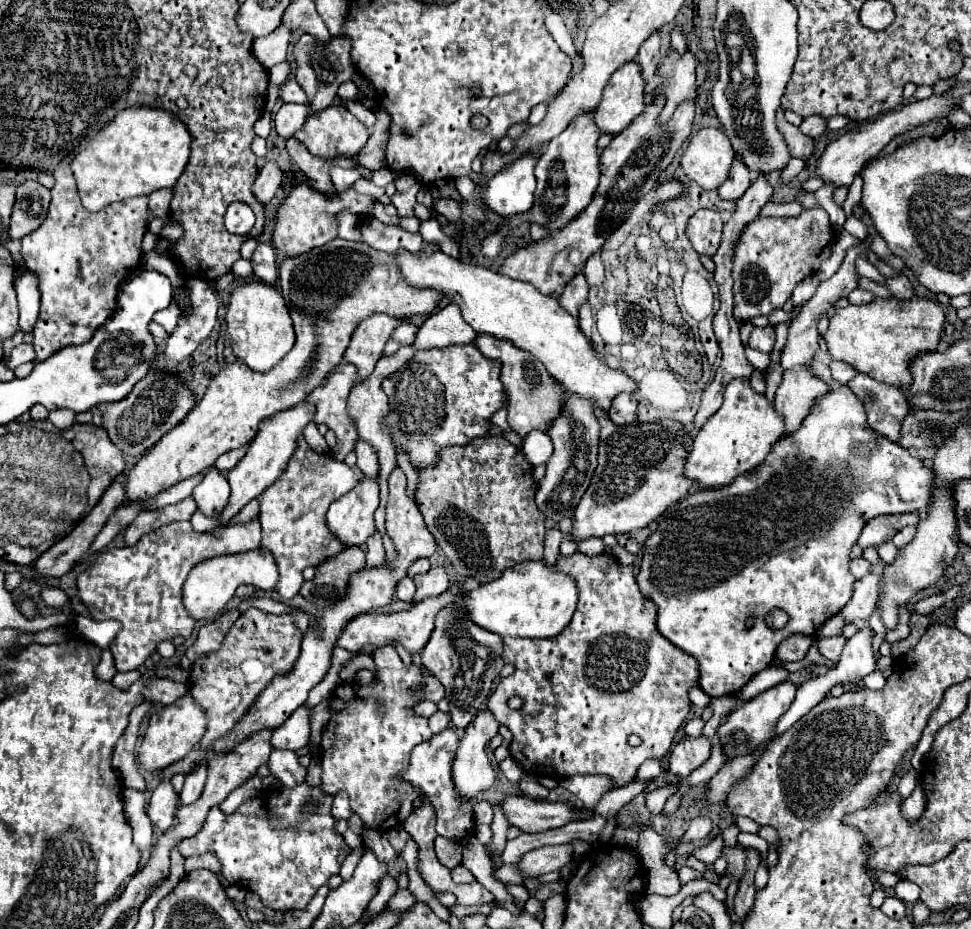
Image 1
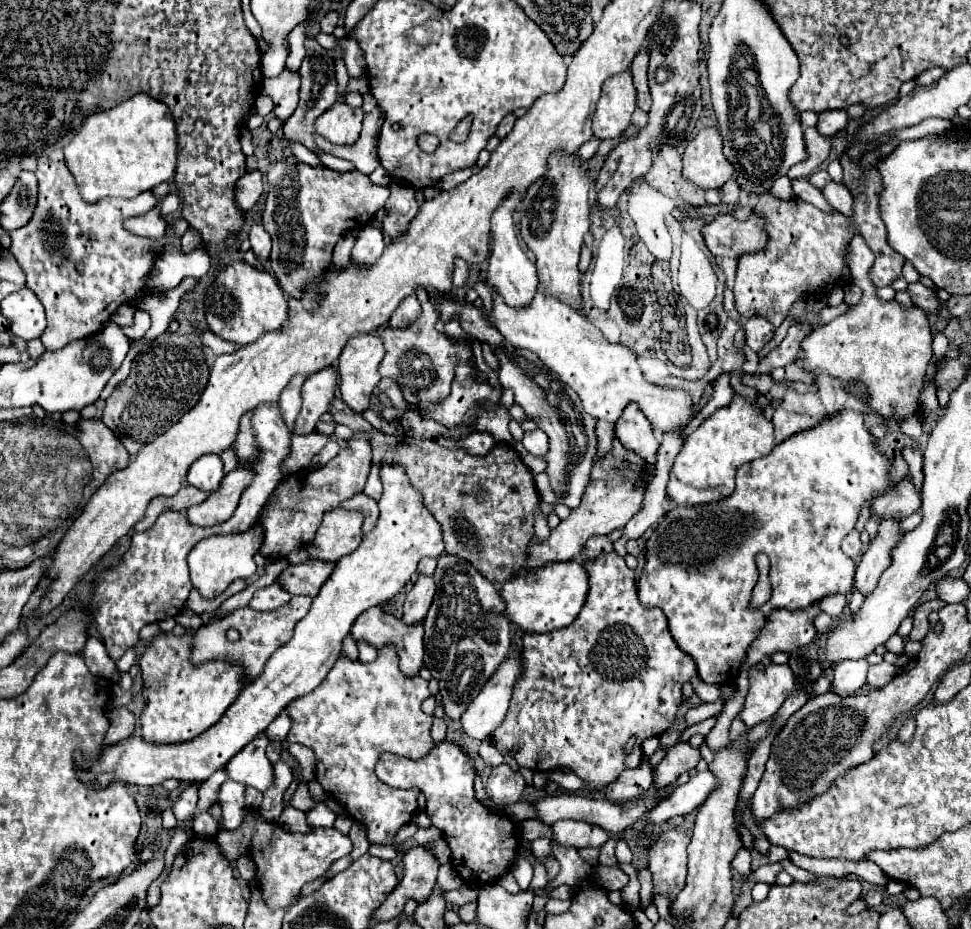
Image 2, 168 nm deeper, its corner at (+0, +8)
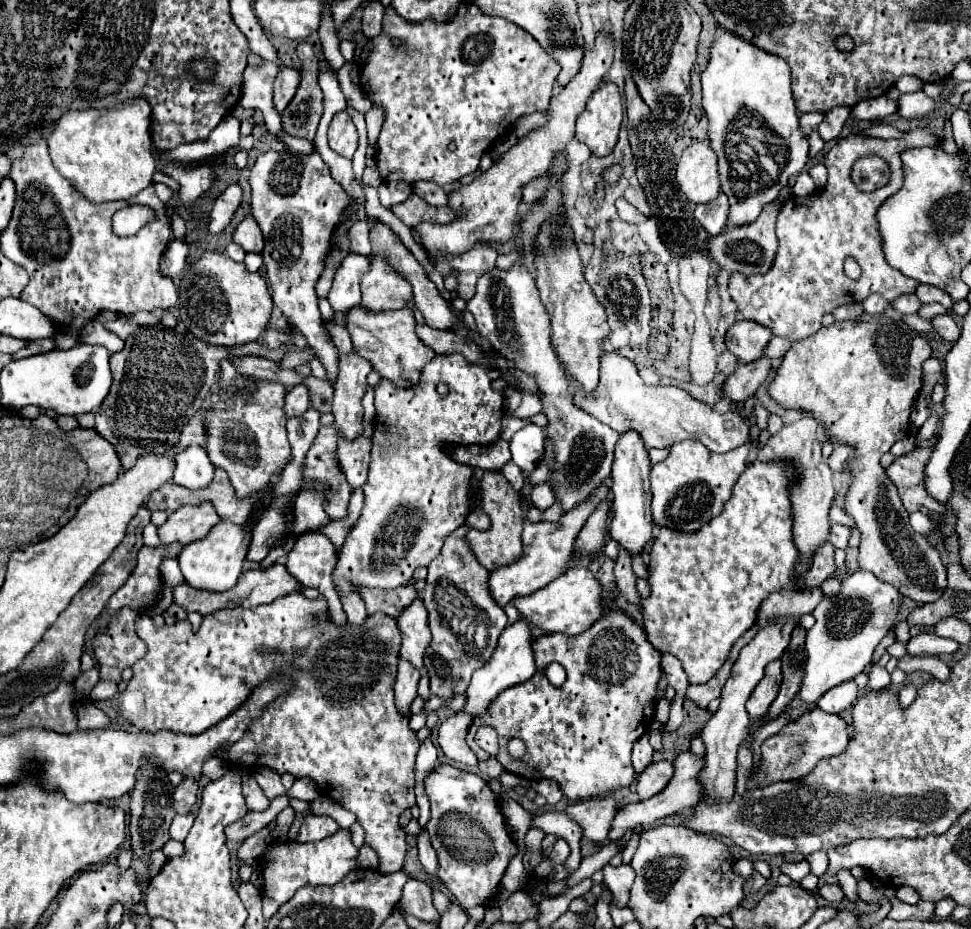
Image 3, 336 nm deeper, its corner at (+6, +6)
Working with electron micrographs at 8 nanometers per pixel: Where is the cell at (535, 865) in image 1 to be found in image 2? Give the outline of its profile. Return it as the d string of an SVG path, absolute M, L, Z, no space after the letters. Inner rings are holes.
M561 820L551 826L553 842L563 848L585 848L585 846L601 846L609 838L607 832L599 826L581 822L581 820Z

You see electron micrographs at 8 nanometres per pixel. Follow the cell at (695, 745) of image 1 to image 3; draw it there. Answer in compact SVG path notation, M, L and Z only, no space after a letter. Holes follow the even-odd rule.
M653 762L651 766L647 766L639 778L637 778L637 794L639 798L647 800L649 796L655 796L657 792L661 792L667 782L671 780L673 776L673 764L671 762Z

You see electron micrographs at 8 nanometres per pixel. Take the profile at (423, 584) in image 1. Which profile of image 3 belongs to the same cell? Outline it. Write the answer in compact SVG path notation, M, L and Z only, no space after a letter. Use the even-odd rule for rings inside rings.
M415 600L409 608L405 608L397 618L397 624L403 638L401 656L409 660L417 670L421 670L425 650L431 644L431 632L427 626L427 612L423 608L423 602Z

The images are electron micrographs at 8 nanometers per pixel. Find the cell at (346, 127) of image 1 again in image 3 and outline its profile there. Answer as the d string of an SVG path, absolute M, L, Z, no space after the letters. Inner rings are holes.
M345 110L337 112L331 120L329 148L333 148L333 152L337 152L345 158L353 158L353 154L357 150L357 130L355 130L351 116Z

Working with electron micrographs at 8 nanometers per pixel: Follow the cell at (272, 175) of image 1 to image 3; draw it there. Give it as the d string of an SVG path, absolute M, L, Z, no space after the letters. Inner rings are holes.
M231 184L225 192L221 192L215 198L215 204L213 204L209 220L207 220L207 232L209 234L219 234L231 222L235 210L241 204L241 196L243 196L241 186Z

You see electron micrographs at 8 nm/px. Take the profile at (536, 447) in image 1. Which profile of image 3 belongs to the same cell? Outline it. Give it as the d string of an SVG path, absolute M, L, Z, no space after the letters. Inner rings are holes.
M527 424L509 442L511 460L523 470L523 474L531 474L545 454L545 440L543 430L535 424Z

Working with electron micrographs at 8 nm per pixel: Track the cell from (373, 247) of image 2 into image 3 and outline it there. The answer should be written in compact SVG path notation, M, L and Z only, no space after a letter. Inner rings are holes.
M359 254L345 256L345 260L341 262L341 268L337 268L333 286L327 296L333 312L345 312L355 304L361 304L359 278L367 272L367 268L369 268L367 256L359 256Z

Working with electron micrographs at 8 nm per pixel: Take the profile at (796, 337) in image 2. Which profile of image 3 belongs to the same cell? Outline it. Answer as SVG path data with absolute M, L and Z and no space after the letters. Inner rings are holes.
M765 356L751 364L741 364L737 368L737 372L733 372L733 376L729 376L729 380L725 380L723 396L735 404L743 404L747 398L751 398L755 394L759 384L767 378L769 370L771 370L771 364Z

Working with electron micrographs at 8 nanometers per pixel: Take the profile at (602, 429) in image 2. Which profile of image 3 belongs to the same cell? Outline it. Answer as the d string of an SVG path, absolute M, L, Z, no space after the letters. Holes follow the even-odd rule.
M515 262L509 272L493 268L491 272L483 274L483 278L477 282L475 298L467 302L467 310L475 316L477 332L487 338L501 356L511 360L517 370L535 380L543 402L543 414L547 416L547 438L553 442L555 450L553 494L555 500L561 500L561 508L569 512L573 506L589 500L599 486L611 488L613 450L619 434L581 408L573 406L573 394L569 392L565 372L561 370L551 346L551 320L539 300L529 268Z

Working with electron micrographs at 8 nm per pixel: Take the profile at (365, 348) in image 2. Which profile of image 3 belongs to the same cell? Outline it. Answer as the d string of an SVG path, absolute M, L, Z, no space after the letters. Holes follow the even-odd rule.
M357 352L339 358L339 376L335 382L331 414L335 416L335 426L345 440L355 440L361 436L361 398L367 388L367 374L371 370L371 362L361 358Z

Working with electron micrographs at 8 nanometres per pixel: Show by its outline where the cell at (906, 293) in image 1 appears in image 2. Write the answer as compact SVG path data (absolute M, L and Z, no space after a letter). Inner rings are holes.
M915 282L915 284L909 284L907 292L909 292L909 296L911 296L911 300L913 300L915 306L923 308L927 314L929 312L937 312L937 308L939 308L937 296L927 286L923 286L921 282Z

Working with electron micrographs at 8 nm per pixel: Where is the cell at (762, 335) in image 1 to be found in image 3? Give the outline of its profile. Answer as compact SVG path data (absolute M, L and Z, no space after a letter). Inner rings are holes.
M739 320L727 330L725 344L739 362L749 364L763 356L763 350L769 344L771 336L773 334L769 332L769 328L751 320Z

